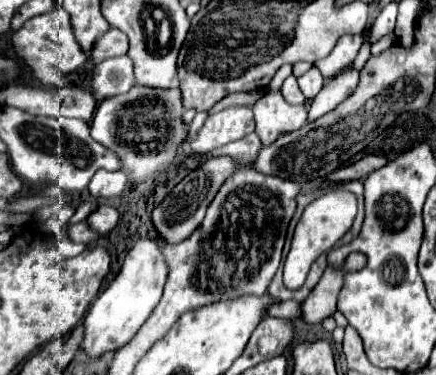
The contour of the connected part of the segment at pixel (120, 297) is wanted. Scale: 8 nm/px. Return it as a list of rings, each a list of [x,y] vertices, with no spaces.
[[[145,235],[137,239],[133,249],[127,253],[115,281],[111,281],[111,285],[95,299],[95,303],[87,311],[83,323],[85,341],[81,349],[85,349],[91,357],[99,357],[105,351],[117,351],[125,343],[129,343],[159,303],[167,273],[169,269],[161,251],[161,239],[157,235]]]

